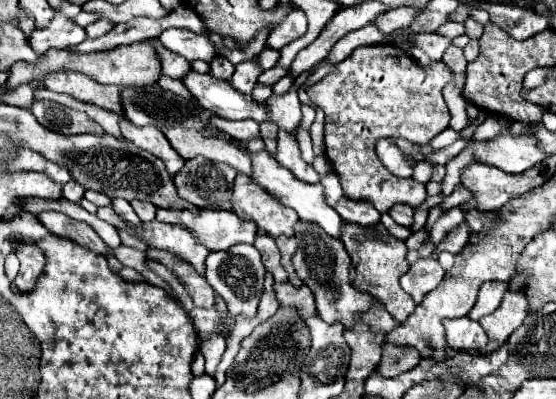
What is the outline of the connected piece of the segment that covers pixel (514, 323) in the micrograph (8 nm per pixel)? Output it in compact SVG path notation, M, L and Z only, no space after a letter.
M507 291L495 315L487 315L479 321L489 337L483 355L497 351L509 339L509 335L523 323L525 315L527 315L525 295L521 291Z

